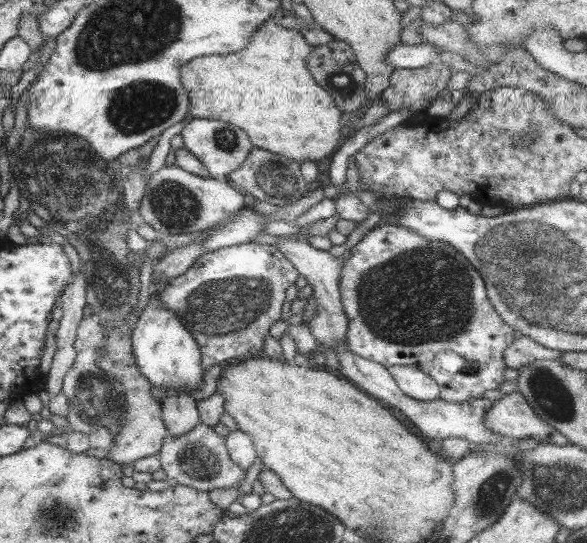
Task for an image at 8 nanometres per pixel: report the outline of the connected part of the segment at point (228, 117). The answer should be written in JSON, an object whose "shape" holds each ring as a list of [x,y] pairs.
{"shape":[[[270,19],[258,27],[244,50],[226,56],[192,59],[182,65],[180,70],[182,87],[190,96],[189,113],[193,118],[230,122],[245,130],[255,147],[284,155],[300,164],[302,161],[319,162],[338,147],[342,138],[343,112],[336,106],[332,96],[318,86],[308,70],[308,57],[312,48],[301,31],[283,28],[274,19]]]}

